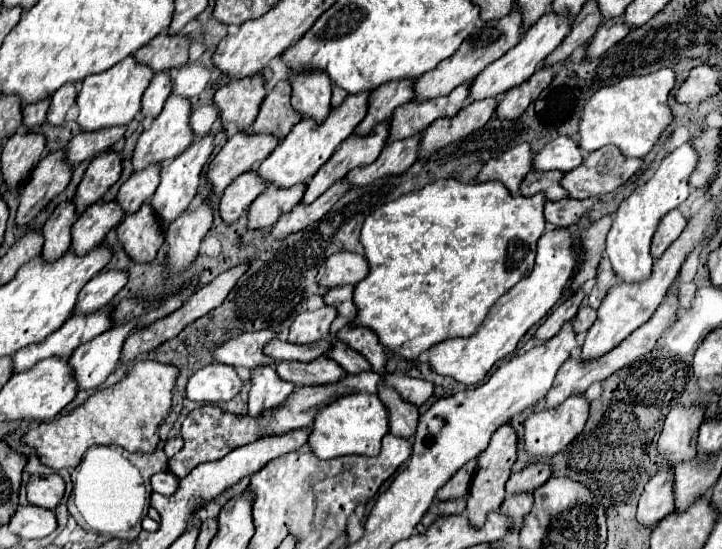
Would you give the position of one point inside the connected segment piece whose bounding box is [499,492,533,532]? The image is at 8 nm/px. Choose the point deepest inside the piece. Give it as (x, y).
(516, 506)

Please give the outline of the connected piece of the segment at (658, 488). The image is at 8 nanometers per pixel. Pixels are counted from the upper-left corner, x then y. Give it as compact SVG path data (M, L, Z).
M663 464L657 474L645 484L643 494L639 496L637 520L641 524L655 526L669 512L675 510L673 498L673 466Z

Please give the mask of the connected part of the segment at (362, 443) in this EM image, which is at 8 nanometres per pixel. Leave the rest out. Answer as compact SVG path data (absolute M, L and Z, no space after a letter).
M357 392L357 394L347 394L345 398L339 398L329 406L321 408L321 412L317 412L307 444L311 452L321 460L345 454L377 456L381 450L381 438L387 432L389 432L389 412L383 406L383 402L375 394Z

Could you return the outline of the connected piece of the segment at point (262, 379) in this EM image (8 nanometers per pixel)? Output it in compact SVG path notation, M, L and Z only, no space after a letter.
M257 366L249 374L249 414L259 416L263 410L279 406L293 392L293 384L277 376L273 366Z

